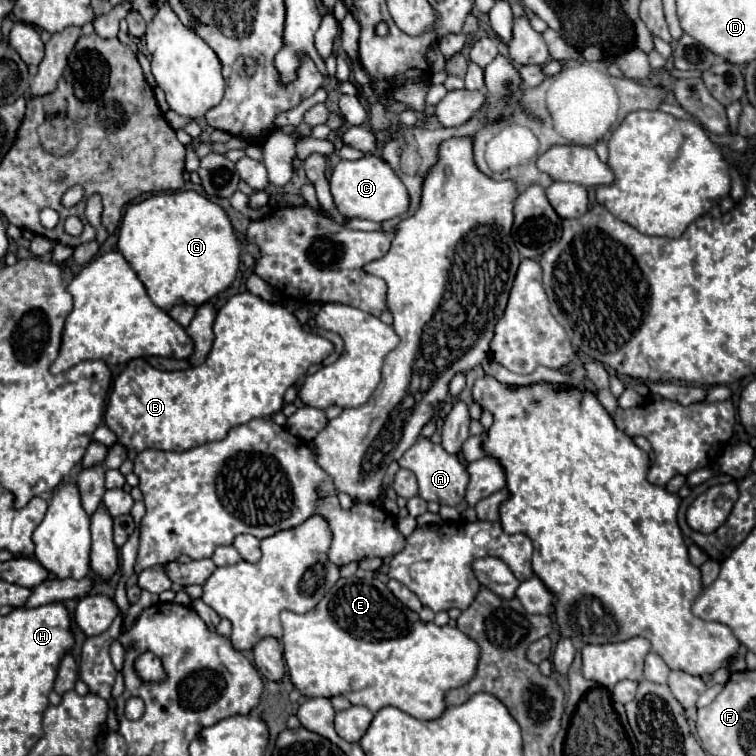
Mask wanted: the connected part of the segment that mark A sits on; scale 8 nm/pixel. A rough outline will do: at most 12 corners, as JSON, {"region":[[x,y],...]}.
{"region":[[427,437],[397,463],[415,473],[419,497],[459,505],[469,473]]}

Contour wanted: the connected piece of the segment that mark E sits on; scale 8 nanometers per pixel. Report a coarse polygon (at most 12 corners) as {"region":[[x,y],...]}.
{"region":[[377,577],[281,611],[305,697],[437,719],[477,643]]}

